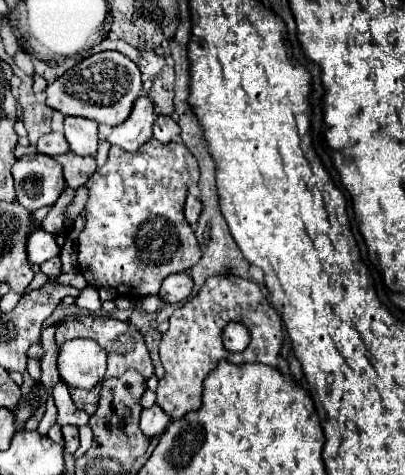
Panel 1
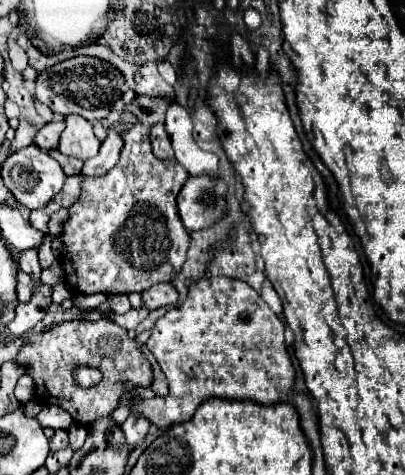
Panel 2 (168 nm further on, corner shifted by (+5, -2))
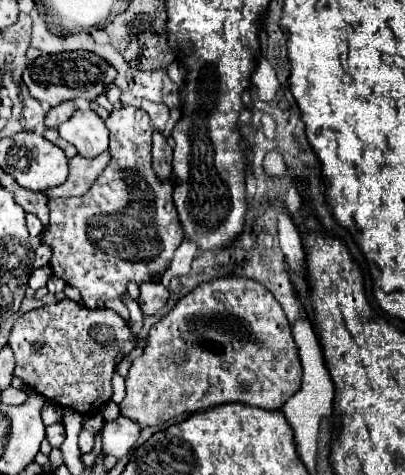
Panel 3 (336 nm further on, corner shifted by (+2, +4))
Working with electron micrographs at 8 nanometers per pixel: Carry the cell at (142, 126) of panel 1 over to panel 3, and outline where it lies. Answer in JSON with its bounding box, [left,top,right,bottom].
[45,150,111,198]

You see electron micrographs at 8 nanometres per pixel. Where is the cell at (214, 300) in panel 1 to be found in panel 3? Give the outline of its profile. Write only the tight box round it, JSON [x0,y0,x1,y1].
[119,276,301,426]

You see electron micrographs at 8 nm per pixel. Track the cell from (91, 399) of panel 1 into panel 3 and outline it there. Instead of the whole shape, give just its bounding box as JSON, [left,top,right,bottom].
[9,300,137,414]

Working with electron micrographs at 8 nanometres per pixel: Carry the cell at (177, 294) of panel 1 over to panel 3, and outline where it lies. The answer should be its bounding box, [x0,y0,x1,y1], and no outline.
[139,282,169,314]

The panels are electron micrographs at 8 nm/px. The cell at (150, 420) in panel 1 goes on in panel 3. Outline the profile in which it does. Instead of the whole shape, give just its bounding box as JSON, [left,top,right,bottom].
[103,416,141,458]

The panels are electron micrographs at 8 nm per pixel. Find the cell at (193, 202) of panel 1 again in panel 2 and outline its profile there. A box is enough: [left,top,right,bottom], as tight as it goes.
[176,174,228,232]

